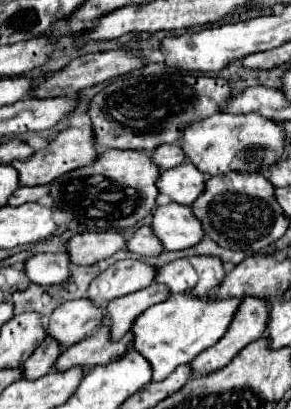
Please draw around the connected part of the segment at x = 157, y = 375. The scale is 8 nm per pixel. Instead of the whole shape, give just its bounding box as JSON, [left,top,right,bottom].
[130,293,238,381]

